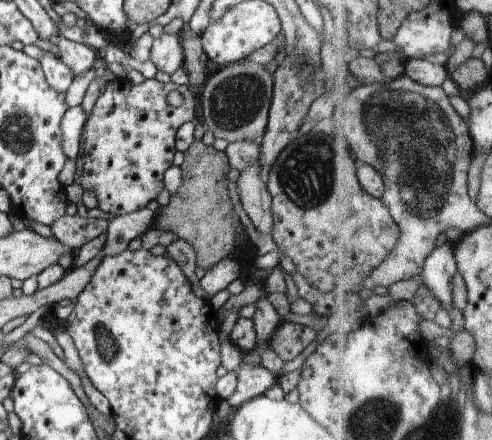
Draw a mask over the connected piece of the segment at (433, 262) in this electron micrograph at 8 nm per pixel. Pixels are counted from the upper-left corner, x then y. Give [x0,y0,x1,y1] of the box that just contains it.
[424,240,459,309]

